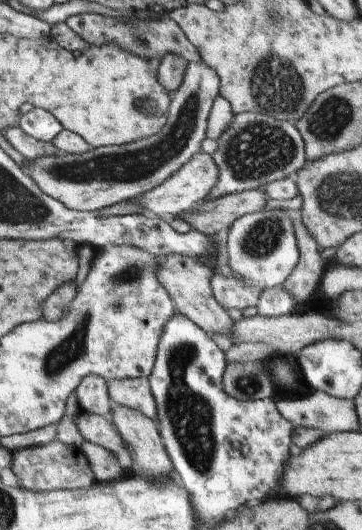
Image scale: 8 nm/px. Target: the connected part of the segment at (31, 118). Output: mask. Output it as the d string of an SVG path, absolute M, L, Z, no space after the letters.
M34 108L22 114L19 127L25 134L29 134L41 142L52 142L53 139L65 132L61 122L43 108Z

